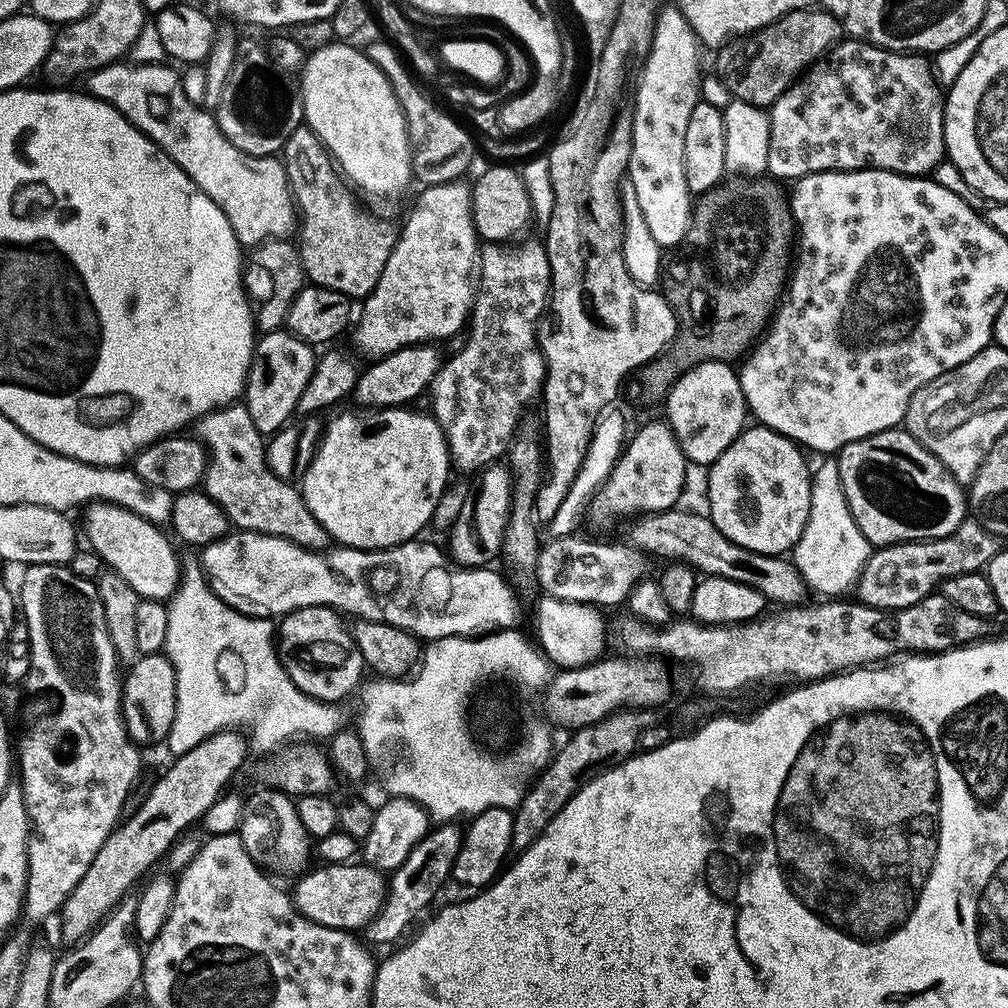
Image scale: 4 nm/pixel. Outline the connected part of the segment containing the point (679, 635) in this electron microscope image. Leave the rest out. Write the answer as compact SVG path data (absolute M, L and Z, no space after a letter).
M933 594L914 602L905 608L875 608L848 598L824 598L821 604L805 602L791 606L780 606L767 614L743 624L702 624L691 618L673 619L659 626L648 624L631 614L616 628L616 636L625 653L636 658L667 658L669 661L681 660L689 664L696 675L696 684L704 692L736 692L747 684L756 684L770 676L804 676L805 681L823 680L837 672L844 672L861 666L872 666L887 661L897 654L909 652L945 652L958 648L961 644L975 644L989 635L989 621L983 616L966 614L962 606L954 606L950 598Z

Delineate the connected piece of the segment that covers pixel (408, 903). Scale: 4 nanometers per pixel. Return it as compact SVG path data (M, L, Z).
M444 822L433 827L413 846L406 860L402 862L402 866L389 875L383 906L364 929L367 943L388 944L398 937L401 939L407 933L406 928L433 900L445 880L447 882L451 877L454 858L461 848L462 836L463 829L457 823Z

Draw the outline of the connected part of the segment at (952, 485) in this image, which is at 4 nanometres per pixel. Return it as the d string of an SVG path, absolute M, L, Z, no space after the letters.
M899 427L887 428L885 432L876 432L861 440L850 442L840 449L836 465L842 478L842 490L846 494L846 502L850 506L850 514L854 522L858 522L858 530L862 530L869 545L883 546L901 544L911 540L933 540L946 538L966 518L966 492L959 480L954 479L938 462L922 442L918 442L911 434Z

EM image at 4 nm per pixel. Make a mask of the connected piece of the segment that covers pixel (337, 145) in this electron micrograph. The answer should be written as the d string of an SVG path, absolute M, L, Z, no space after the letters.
M337 43L307 53L298 76L304 120L357 193L365 192L378 200L400 196L412 180L414 167L414 148L409 143L403 107L386 74L369 56L351 48L351 43Z

